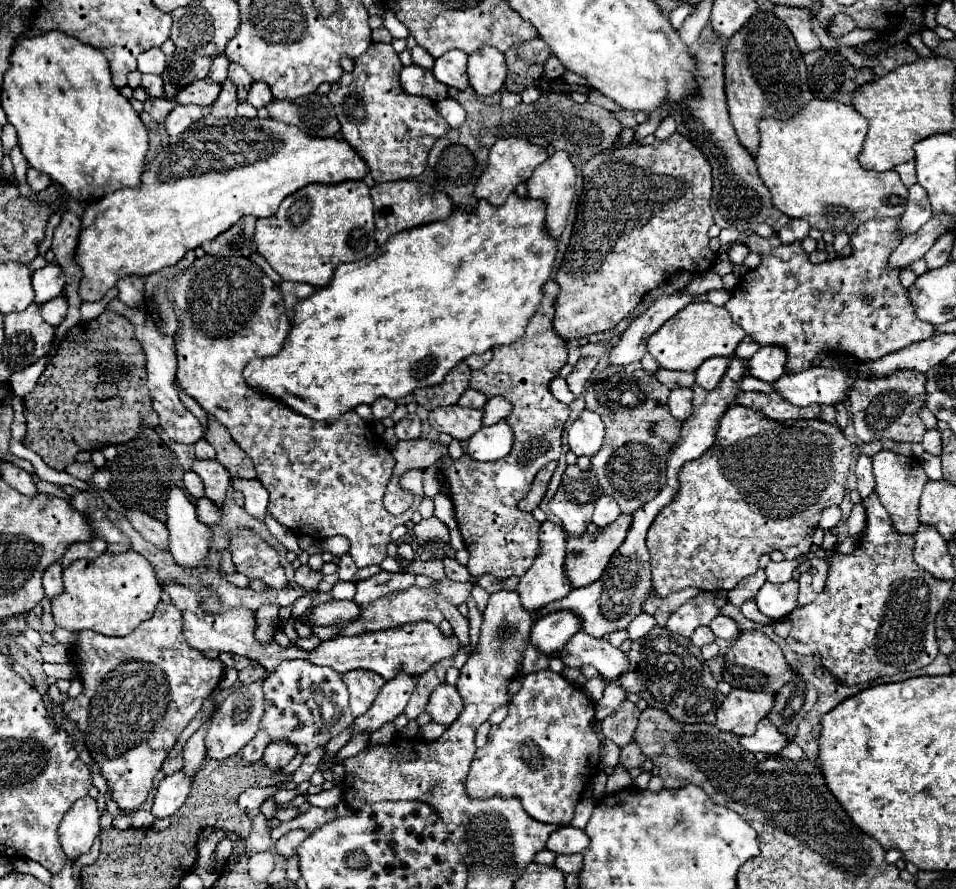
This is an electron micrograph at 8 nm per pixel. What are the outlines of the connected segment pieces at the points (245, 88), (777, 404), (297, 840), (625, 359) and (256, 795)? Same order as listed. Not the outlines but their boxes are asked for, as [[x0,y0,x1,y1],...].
[[229,64,251,102],[735,391,821,420],[275,830,309,860],[609,292,693,366],[237,782,291,812]]

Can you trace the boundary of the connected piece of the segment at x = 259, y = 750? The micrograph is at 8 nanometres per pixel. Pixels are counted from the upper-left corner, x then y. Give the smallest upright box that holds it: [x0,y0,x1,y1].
[241,730,271,764]

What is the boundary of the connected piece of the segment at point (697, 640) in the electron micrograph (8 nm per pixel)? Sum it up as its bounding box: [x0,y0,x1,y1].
[691,626,715,646]

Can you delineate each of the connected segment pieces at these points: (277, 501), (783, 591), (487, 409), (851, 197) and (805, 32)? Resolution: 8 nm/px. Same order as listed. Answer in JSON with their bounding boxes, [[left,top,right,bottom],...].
[[169,256,425,568],[755,580,799,620],[483,396,511,426],[755,100,907,236],[773,6,821,54]]

